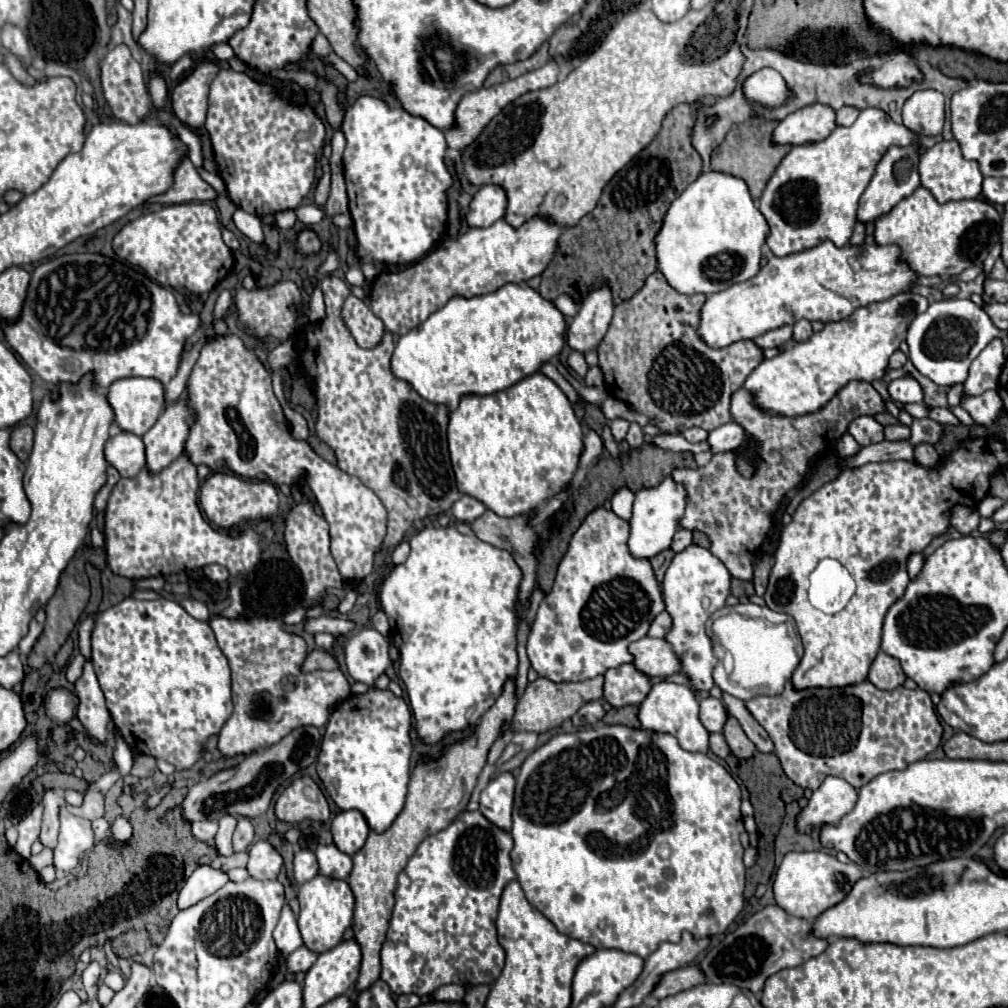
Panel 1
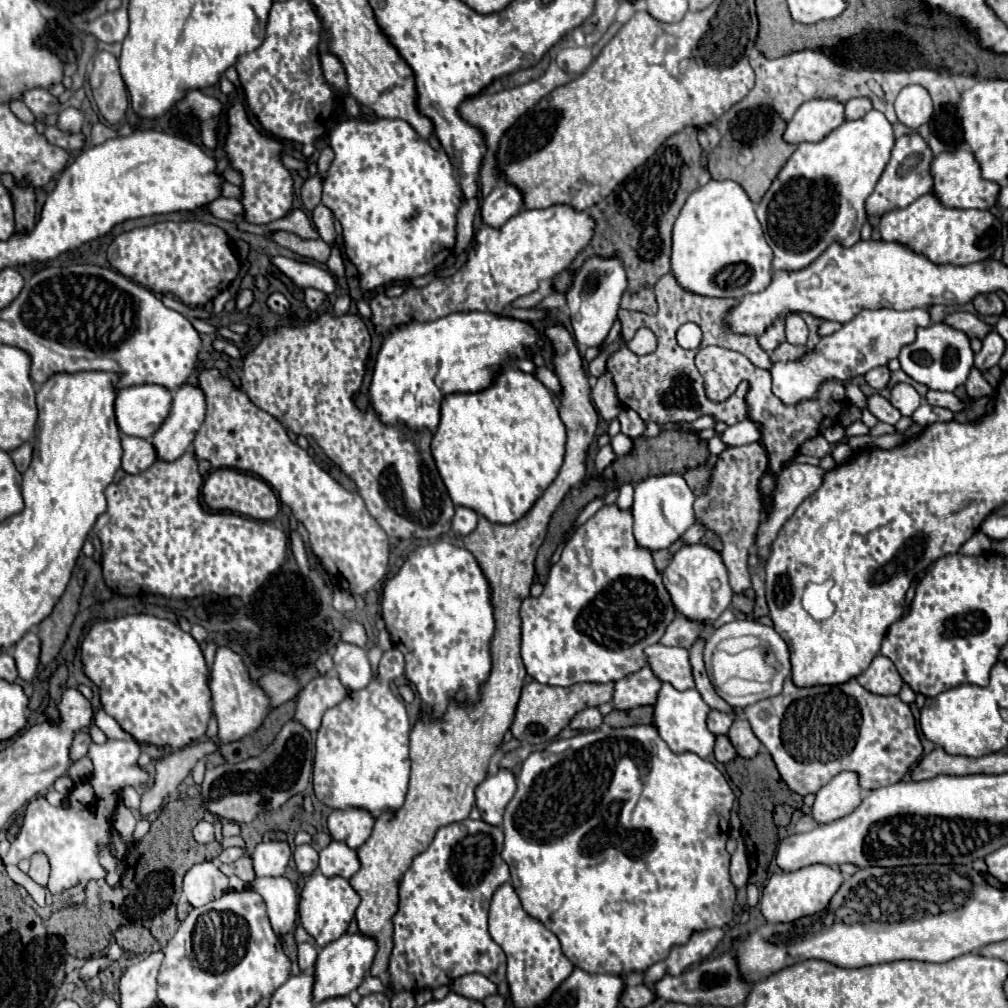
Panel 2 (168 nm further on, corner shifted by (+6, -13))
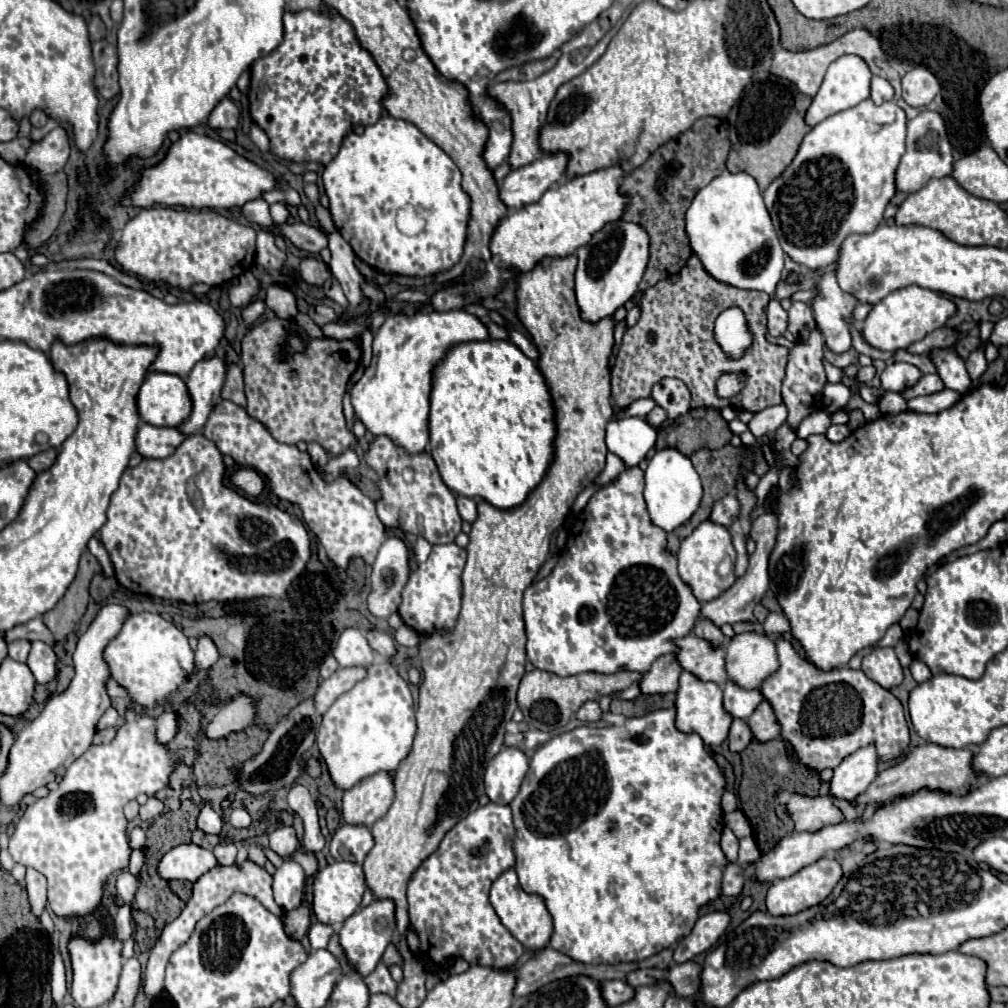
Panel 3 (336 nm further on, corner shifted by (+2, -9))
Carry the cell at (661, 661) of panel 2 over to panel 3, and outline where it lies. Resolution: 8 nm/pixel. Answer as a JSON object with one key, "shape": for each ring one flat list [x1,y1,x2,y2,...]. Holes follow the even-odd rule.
{"shape":[[694,633,676,639,676,659,680,667,692,675,696,675,702,681,714,681,724,683,726,671,724,671,724,649,712,649,708,643]]}

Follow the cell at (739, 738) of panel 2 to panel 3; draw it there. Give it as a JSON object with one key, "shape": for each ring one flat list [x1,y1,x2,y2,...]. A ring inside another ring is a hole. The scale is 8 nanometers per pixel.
{"shape":[[764,701,746,719,746,723,750,725,754,739,760,741,760,743,766,743,766,741,772,741,772,739,778,737,780,729,776,727,776,721,772,719,772,707,768,707,768,703,764,703]]}

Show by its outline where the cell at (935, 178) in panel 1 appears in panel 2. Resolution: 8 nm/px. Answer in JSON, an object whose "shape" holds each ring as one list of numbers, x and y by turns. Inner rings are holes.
{"shape":[[960,149,954,153,942,153,936,155,932,161,932,175,934,175,934,187,932,191,938,195,938,199,946,207,958,207,958,209,992,209,998,205,1000,185,986,181,982,177,980,165,976,163,976,157,970,149]]}

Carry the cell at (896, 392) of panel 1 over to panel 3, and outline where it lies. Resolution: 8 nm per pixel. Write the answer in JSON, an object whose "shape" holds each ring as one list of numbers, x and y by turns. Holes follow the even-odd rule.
{"shape":[[892,363,880,375,882,387,886,391,896,391,896,393,902,393,904,389,916,385,916,381,920,377,922,377,922,373,910,363]]}

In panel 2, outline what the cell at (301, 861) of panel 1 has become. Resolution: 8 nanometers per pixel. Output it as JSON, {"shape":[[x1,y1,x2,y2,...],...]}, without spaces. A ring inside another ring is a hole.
{"shape":[[298,845,294,849,294,861,298,865,298,873,308,877,318,869,318,851,312,845]]}

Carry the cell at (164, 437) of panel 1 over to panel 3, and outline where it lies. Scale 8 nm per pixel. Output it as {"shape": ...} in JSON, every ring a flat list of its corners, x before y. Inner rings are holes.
{"shape":[[208,357,196,363,196,367,186,377,186,387,192,399,190,417,178,425,182,435,192,435,204,429,212,407,220,401,220,389,224,385,224,359]]}

